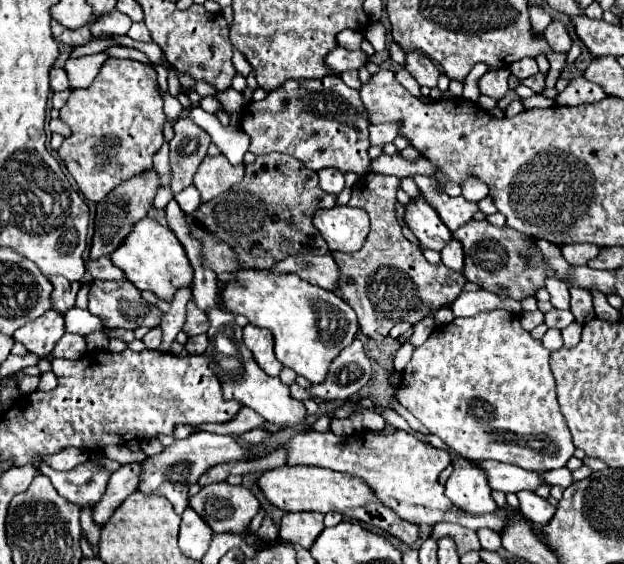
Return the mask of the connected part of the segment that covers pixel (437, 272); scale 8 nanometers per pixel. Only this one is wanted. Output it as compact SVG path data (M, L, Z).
M367 173L359 177L353 187L353 197L349 205L361 207L369 213L369 237L365 245L355 253L331 253L331 257L339 265L339 289L335 293L355 309L361 333L375 343L381 343L395 323L407 321L415 325L429 313L451 305L461 295L463 285L467 283L463 273L455 273L443 263L431 265L423 257L421 247L405 239L401 225L395 217L397 189L399 179L391 175Z

